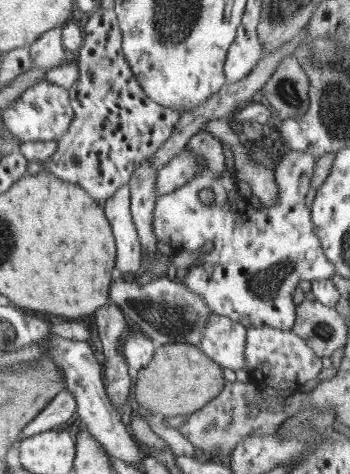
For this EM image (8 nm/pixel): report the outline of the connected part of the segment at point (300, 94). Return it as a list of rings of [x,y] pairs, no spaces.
[[[287,55],[281,59],[280,64],[277,66],[277,69],[274,70],[269,81],[260,88],[260,94],[263,97],[263,101],[275,109],[280,120],[300,118],[303,114],[307,113],[310,104],[308,83],[308,77],[298,64],[297,58],[295,58],[294,55]]]

